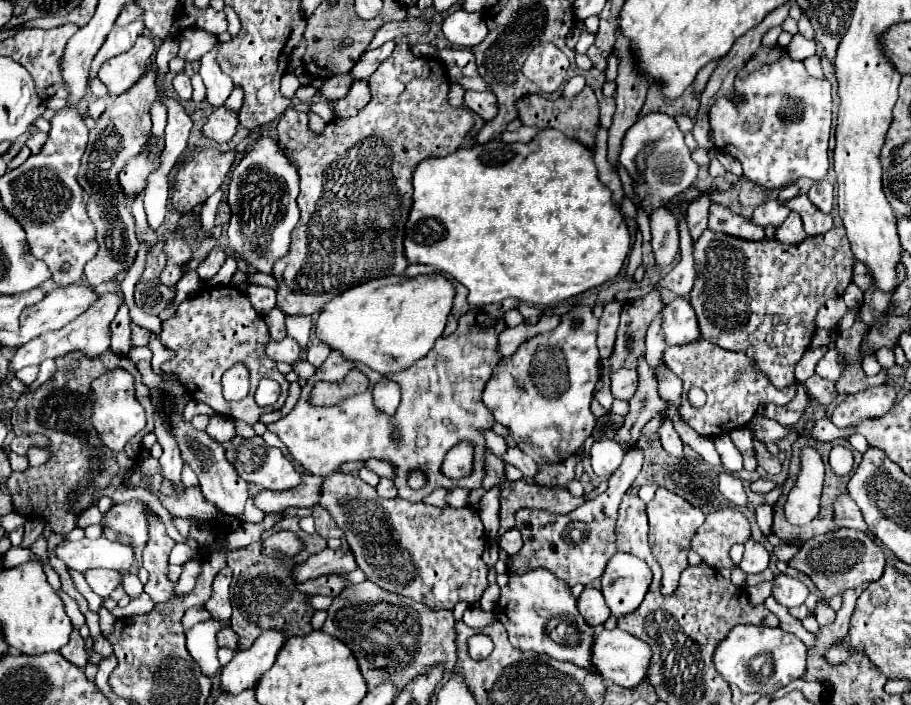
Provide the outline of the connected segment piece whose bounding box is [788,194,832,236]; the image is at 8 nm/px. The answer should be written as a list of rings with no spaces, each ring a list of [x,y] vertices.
[[[800,194],[792,200],[788,200],[788,208],[796,210],[802,216],[804,222],[804,230],[808,236],[816,236],[816,234],[824,234],[832,228],[832,216],[822,214],[808,198],[806,194]]]

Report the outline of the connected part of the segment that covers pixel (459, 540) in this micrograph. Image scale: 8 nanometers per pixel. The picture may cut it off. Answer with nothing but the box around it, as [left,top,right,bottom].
[320,474,488,610]

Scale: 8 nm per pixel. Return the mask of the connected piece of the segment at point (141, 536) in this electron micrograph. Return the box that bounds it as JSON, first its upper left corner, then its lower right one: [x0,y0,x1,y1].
[106,500,148,546]

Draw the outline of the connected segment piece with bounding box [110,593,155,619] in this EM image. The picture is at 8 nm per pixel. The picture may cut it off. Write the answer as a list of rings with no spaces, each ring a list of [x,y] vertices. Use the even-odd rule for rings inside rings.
[[[142,593],[138,598],[132,600],[126,607],[116,606],[110,613],[117,619],[128,618],[132,615],[141,615],[150,612],[154,607],[154,602],[146,593]]]

